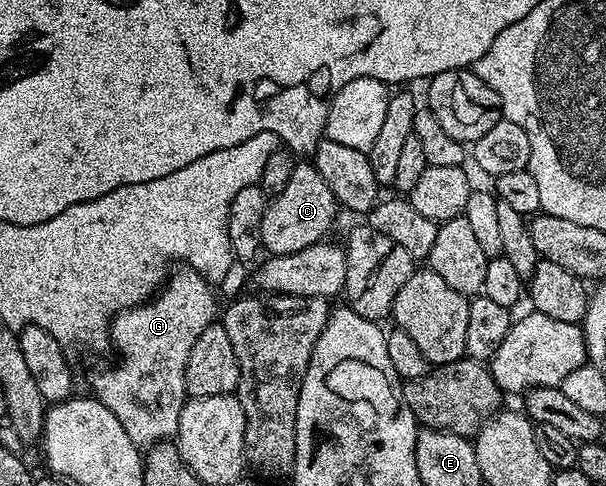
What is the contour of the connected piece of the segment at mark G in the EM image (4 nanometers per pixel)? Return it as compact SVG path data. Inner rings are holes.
M178 267L167 276L164 284L148 301L135 305L132 309L124 309L110 323L110 340L113 348L118 348L119 361L102 369L90 385L93 396L97 397L116 419L128 431L128 439L139 447L149 447L160 441L170 441L177 434L180 423L180 411L188 400L186 395L186 368L188 355L192 355L192 347L209 325L215 324L220 313L220 304L214 298L211 282L189 267Z

